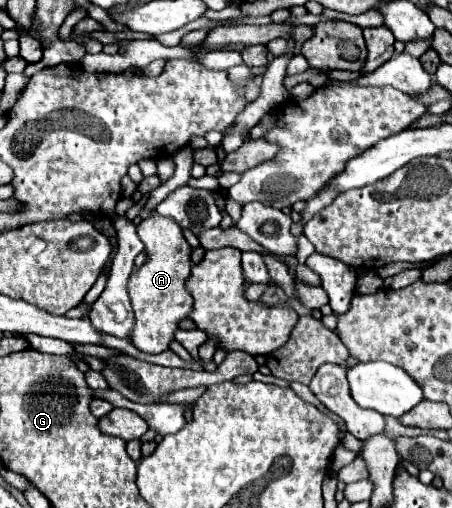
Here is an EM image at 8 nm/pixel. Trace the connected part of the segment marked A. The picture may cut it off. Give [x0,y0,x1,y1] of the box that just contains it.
[128,211,192,353]

